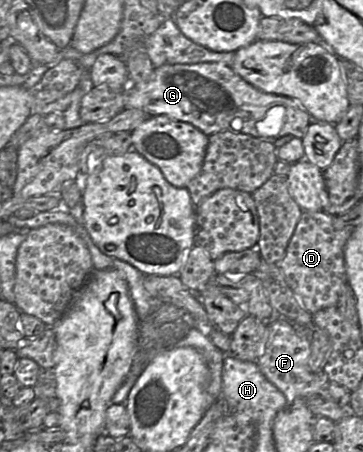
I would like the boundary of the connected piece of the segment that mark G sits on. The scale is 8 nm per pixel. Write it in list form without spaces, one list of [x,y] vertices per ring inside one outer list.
[[[214,62],[165,64],[155,68],[147,82],[128,86],[122,92],[124,93],[125,109],[139,109],[152,116],[167,116],[191,124],[207,136],[229,131],[248,134],[272,143],[285,135],[302,139],[307,128],[314,121],[295,100],[260,91],[237,75],[231,67]]]

